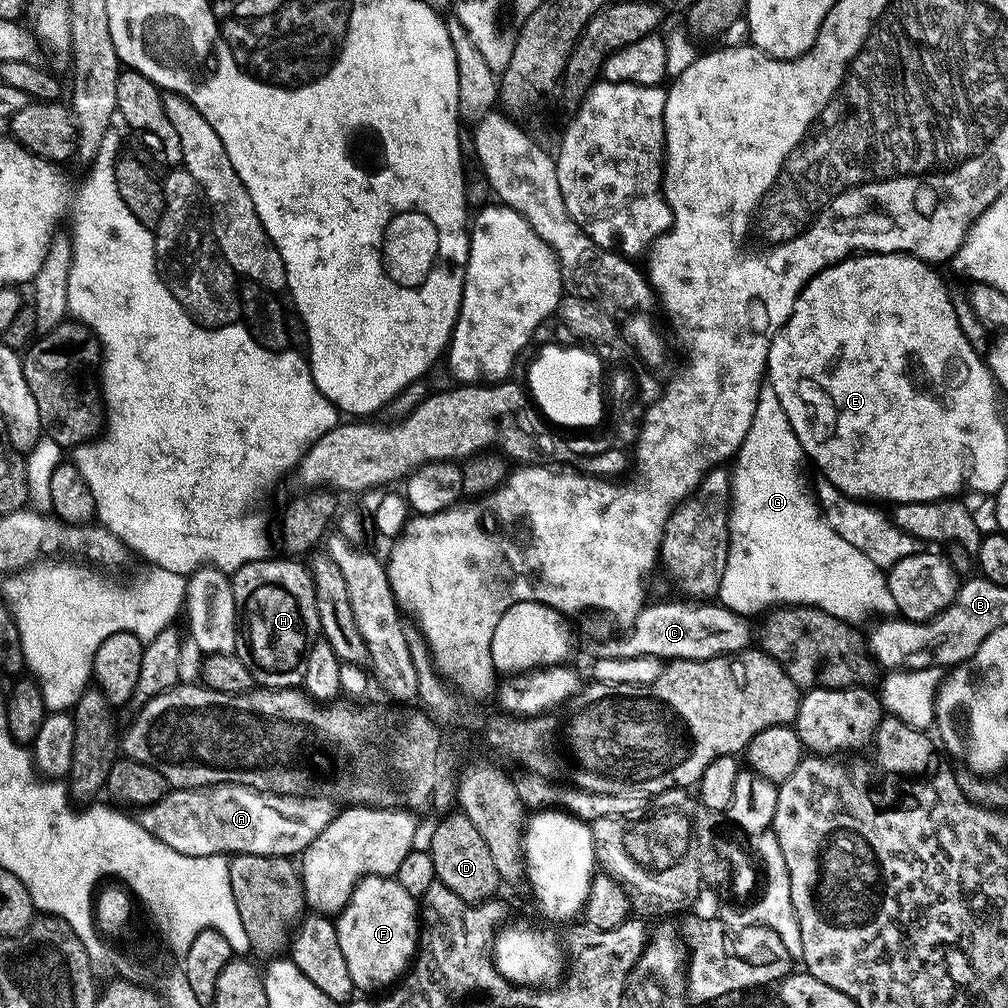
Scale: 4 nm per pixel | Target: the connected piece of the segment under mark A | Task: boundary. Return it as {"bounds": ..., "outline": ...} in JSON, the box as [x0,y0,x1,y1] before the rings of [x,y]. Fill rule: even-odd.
{"bounds":[138,784,328,858],"outline":[[[236,784],[169,790],[156,804],[143,809],[138,819],[151,836],[166,842],[170,850],[191,856],[254,854],[296,858],[328,825],[325,820],[314,820],[314,798],[276,796]]]}

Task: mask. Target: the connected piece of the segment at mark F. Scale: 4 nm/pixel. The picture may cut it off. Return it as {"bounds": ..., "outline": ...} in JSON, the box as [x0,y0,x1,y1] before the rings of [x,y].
{"bounds":[335,876,420,992],"outline":[[[367,876],[356,883],[346,906],[335,917],[338,946],[342,946],[342,958],[350,969],[350,978],[357,990],[372,992],[375,988],[387,989],[395,985],[408,971],[418,947],[420,921],[418,919],[417,897],[406,894],[402,886],[391,876]]]}

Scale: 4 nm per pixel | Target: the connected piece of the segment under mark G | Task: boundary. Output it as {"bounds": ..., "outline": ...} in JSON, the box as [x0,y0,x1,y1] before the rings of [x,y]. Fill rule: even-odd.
{"bounds":[719,386,896,626],"outline":[[[771,386],[763,389],[754,406],[754,422],[746,430],[746,438],[737,450],[730,468],[731,501],[728,510],[729,552],[725,573],[722,574],[719,603],[742,616],[751,617],[752,612],[767,613],[777,606],[807,606],[820,608],[839,620],[847,620],[856,626],[867,616],[888,618],[896,612],[894,594],[888,589],[885,569],[860,555],[857,547],[832,530],[827,518],[816,501],[816,493],[810,483],[810,476],[804,473],[806,457],[774,394]]]}

